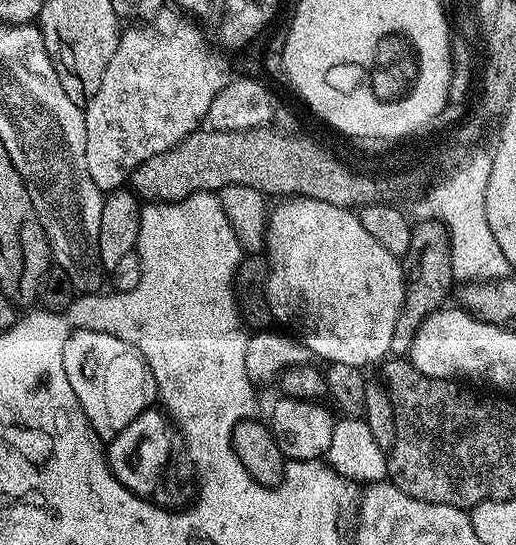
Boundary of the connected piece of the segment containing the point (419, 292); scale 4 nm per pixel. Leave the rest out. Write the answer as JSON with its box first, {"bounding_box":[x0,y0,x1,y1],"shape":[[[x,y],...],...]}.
{"bounding_box":[390,219,455,358],"shape":[[[426,219],[413,228],[411,246],[403,258],[405,269],[405,306],[397,319],[395,334],[391,334],[390,353],[397,358],[408,357],[411,342],[419,334],[419,326],[446,303],[449,291],[455,288],[452,274],[451,254],[449,253],[449,233],[445,225],[434,219]]]}

